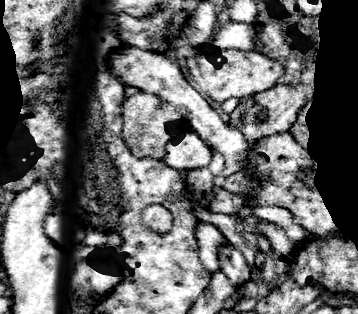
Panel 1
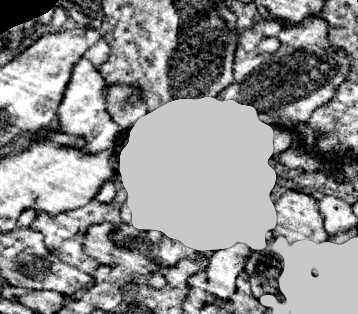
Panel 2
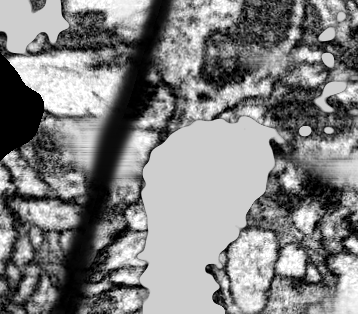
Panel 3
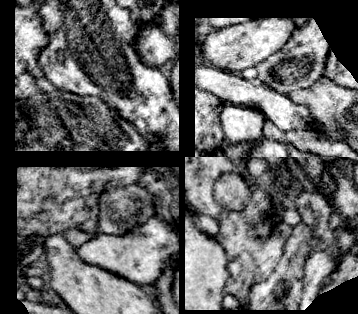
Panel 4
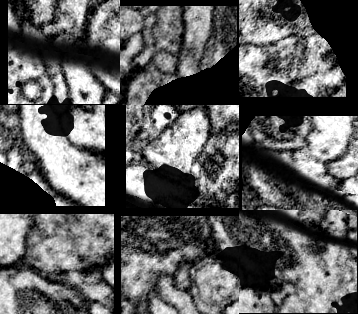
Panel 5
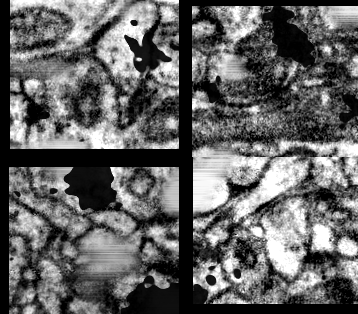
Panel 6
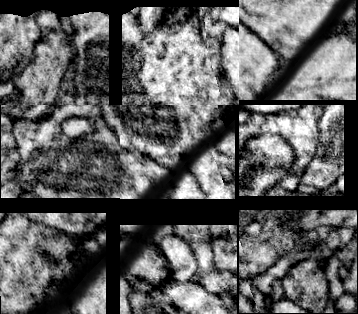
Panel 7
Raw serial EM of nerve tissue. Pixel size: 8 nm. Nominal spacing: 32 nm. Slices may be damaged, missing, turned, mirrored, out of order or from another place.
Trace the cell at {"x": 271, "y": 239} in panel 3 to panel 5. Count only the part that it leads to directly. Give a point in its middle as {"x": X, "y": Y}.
{"x": 175, "y": 150}

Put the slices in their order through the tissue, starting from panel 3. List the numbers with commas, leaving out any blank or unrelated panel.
3, 7, 2, 4, 1, 6, 5

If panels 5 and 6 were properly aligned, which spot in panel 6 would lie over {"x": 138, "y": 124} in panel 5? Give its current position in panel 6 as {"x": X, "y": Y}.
{"x": 332, "y": 213}

